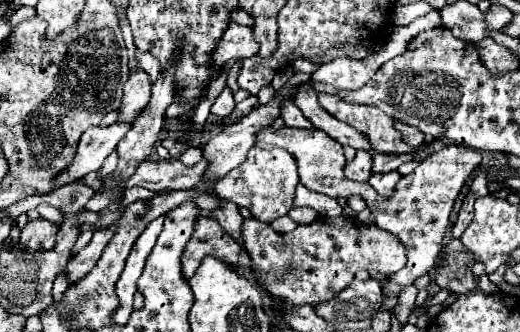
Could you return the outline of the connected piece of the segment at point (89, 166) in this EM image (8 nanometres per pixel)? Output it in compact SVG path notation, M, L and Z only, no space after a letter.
M114 123L110 127L90 127L90 131L86 131L86 135L82 135L78 143L78 151L74 155L72 165L56 175L56 183L58 185L78 183L88 173L98 171L104 159L116 149L116 145L120 143L120 139L126 135L128 129L130 129L128 123Z

